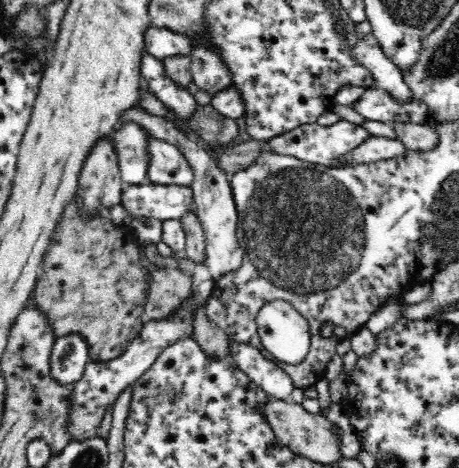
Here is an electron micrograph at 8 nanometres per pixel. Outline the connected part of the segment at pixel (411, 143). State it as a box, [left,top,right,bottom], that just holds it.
[391,122,439,150]

